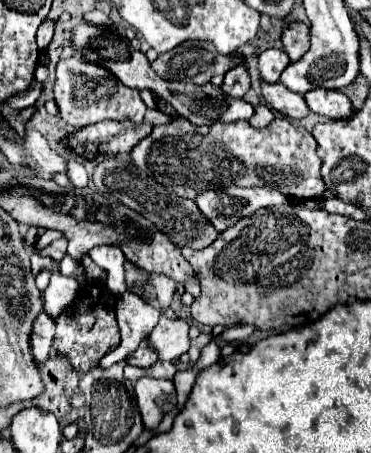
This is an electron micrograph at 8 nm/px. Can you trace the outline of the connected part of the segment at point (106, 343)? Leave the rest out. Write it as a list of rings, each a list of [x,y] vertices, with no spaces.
[[[86,282],[76,298],[76,306],[70,312],[62,312],[56,322],[54,349],[72,364],[78,374],[86,374],[96,368],[104,354],[114,350],[120,344],[120,330],[116,322],[116,302],[118,296],[108,292],[108,288],[100,282]]]

